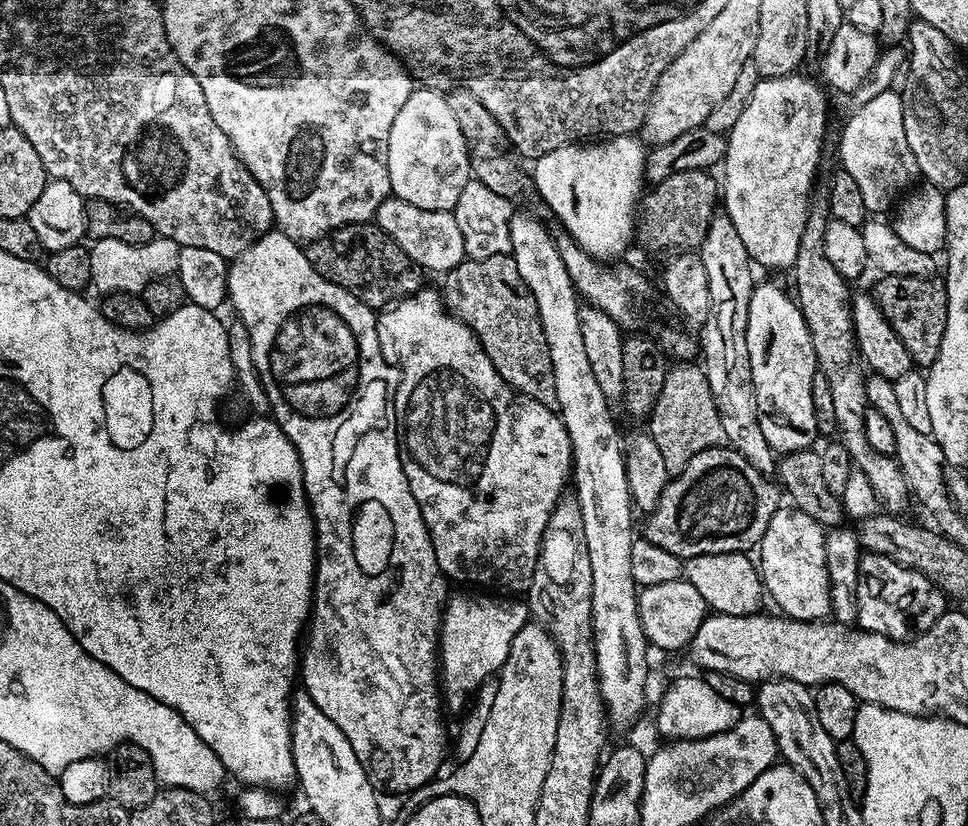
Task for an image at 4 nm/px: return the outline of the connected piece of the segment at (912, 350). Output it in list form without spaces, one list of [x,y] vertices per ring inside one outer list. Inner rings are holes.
[[[939,275],[931,276],[885,276],[879,277],[874,295],[880,312],[890,326],[902,338],[902,346],[912,355],[913,365],[927,370],[938,358],[942,338],[946,334],[948,313],[948,286]]]

